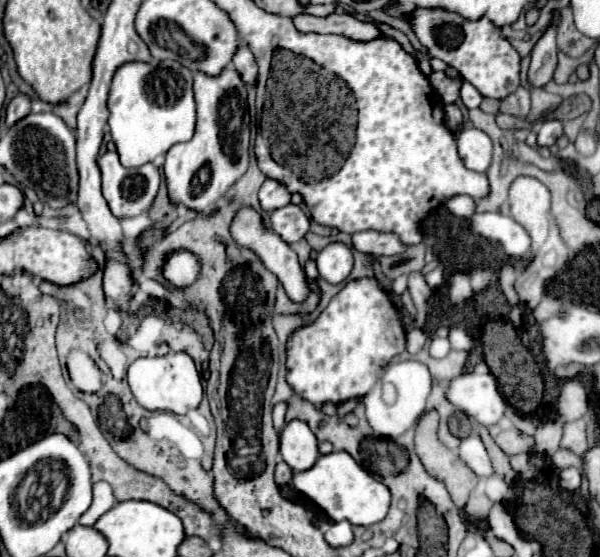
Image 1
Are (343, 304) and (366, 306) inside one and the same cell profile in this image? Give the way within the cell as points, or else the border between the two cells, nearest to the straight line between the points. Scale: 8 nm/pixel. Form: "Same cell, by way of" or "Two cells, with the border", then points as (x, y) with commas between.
Same cell, by way of (353, 299)

